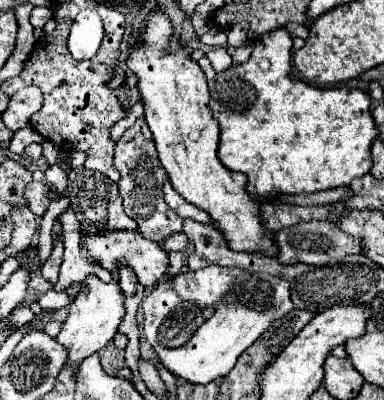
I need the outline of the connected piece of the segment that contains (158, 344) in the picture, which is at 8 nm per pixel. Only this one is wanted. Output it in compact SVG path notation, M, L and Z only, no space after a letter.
M208 266L200 272L178 272L164 282L158 282L142 300L144 336L160 356L162 364L174 374L192 384L208 384L218 376L228 374L236 358L260 338L266 328L292 310L290 284L276 276L250 276L250 272L222 266Z

